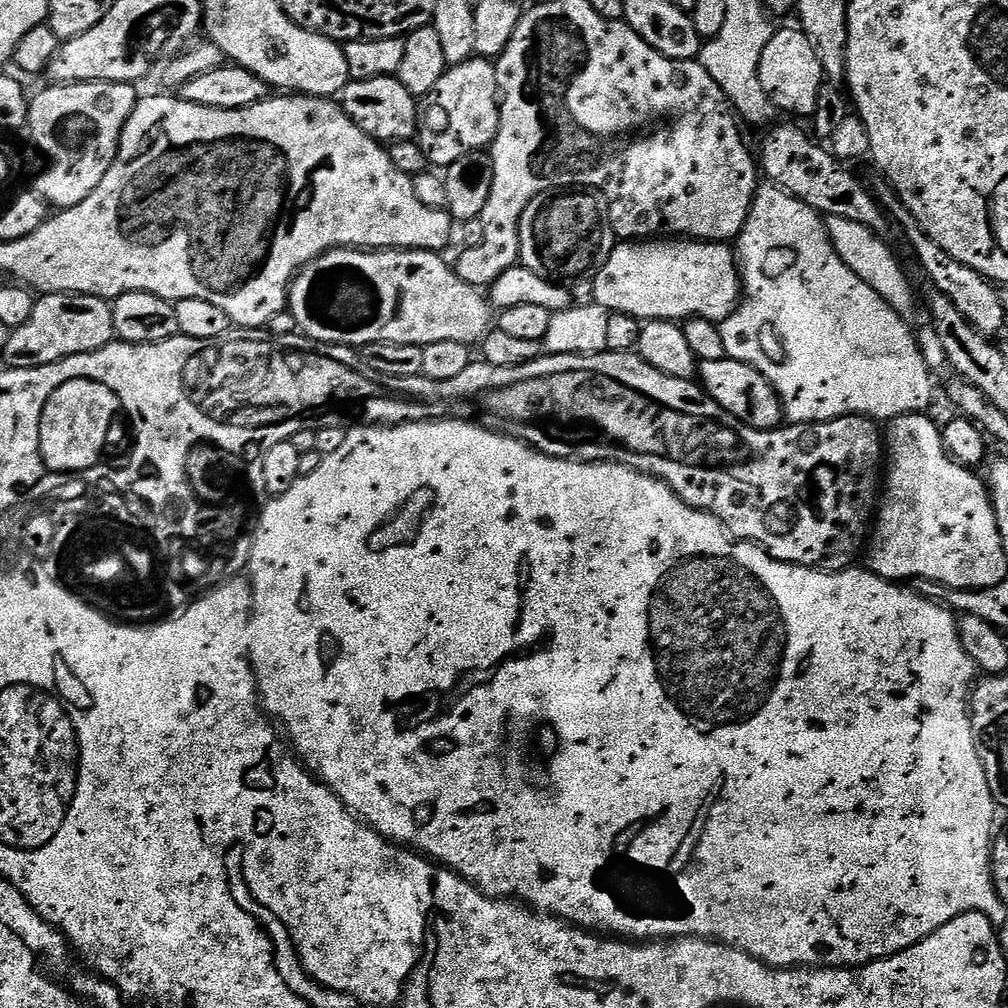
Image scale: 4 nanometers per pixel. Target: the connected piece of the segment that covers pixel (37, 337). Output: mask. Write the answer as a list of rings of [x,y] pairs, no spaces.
[[[50,292],[41,295],[36,301],[30,318],[22,326],[11,329],[6,346],[2,349],[3,363],[9,368],[37,368],[65,360],[78,354],[98,350],[113,343],[116,331],[112,317],[112,305],[101,296],[77,296],[75,292]]]

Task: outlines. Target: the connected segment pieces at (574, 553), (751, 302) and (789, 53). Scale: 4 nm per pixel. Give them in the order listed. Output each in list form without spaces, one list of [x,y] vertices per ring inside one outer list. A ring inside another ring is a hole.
[[[423,420],[423,421],[422,421],[422,422],[418,422],[418,423],[417,423],[417,424],[389,424],[389,425],[387,425],[387,426],[385,426],[385,425],[383,425],[383,424],[373,424],[373,425],[371,425],[371,426],[356,426],[356,427],[353,427],[353,428],[352,428],[352,429],[351,429],[351,431],[349,431],[349,433],[348,433],[348,437],[347,437],[347,438],[346,438],[346,442],[345,442],[345,443],[343,443],[343,445],[342,445],[342,447],[340,447],[340,448],[339,448],[339,449],[338,449],[338,450],[337,450],[337,451],[335,451],[335,452],[333,452],[333,453],[330,453],[330,454],[328,454],[328,455],[325,455],[325,456],[324,456],[324,457],[323,457],[323,459],[321,459],[321,460],[320,460],[320,461],[322,461],[322,462],[321,462],[321,464],[320,464],[320,465],[318,465],[318,466],[317,466],[317,468],[316,468],[316,469],[314,469],[314,470],[313,470],[313,472],[312,472],[312,473],[310,473],[310,474],[309,474],[309,476],[308,476],[308,473],[307,473],[307,474],[304,474],[304,475],[301,475],[301,477],[300,477],[300,479],[298,479],[298,480],[296,480],[296,481],[295,481],[295,482],[294,482],[294,486],[290,486],[290,490],[286,490],[286,494],[282,494],[282,495],[281,495],[281,496],[273,496],[273,497],[271,497],[271,499],[269,499],[269,500],[268,500],[268,501],[267,501],[267,503],[269,503],[269,504],[268,504],[268,505],[266,505],[266,506],[265,506],[265,508],[264,508],[264,513],[262,513],[262,514],[261,514],[261,513],[259,513],[259,516],[258,516],[258,519],[257,519],[257,521],[256,521],[256,537],[255,537],[255,538],[254,538],[254,546],[253,546],[253,547],[252,547],[252,553],[251,553],[251,554],[250,554],[250,562],[249,562],[249,563],[248,563],[248,571],[247,571],[247,575],[248,575],[248,576],[249,576],[249,577],[250,577],[250,583],[251,583],[251,585],[252,585],[252,606],[253,606],[253,609],[254,609],[254,615],[253,615],[253,616],[252,616],[252,617],[251,617],[251,620],[250,620],[250,659],[251,659],[251,661],[252,661],[252,670],[253,670],[253,672],[255,672],[255,673],[256,673],[256,686],[257,686],[257,689],[258,689],[258,691],[259,691],[259,694],[260,694],[260,698],[261,698],[261,701],[262,701],[262,708],[263,708],[263,711],[264,711],[264,712],[265,712],[265,713],[267,713],[267,715],[268,715],[268,716],[269,716],[269,717],[271,717],[271,719],[272,719],[272,720],[273,720],[273,721],[276,721],[276,722],[279,722],[279,723],[280,723],[280,724],[281,724],[281,725],[282,725],[282,728],[283,728],[283,724],[282,724],[282,723],[284,723],[284,728],[285,728],[285,729],[284,729],[284,728],[283,728],[283,731],[284,731],[284,732],[285,732],[285,733],[286,733],[286,736],[287,736],[287,732],[286,732],[286,731],[288,731],[288,736],[289,736],[289,737],[288,737],[288,736],[287,736],[287,739],[288,739],[288,740],[289,740],[289,741],[290,741],[290,748],[291,748],[291,751],[292,751],[292,752],[293,752],[293,753],[295,753],[295,755],[296,755],[296,756],[297,756],[297,757],[298,757],[298,759],[299,759],[299,761],[300,761],[300,763],[301,763],[301,764],[303,764],[303,765],[304,765],[304,767],[305,767],[305,768],[307,768],[307,769],[308,769],[308,771],[309,771],[309,772],[311,772],[311,773],[312,773],[312,775],[313,775],[313,776],[315,776],[315,777],[316,777],[316,779],[317,779],[317,780],[319,780],[319,781],[320,781],[320,783],[321,783],[321,784],[325,784],[325,785],[326,785],[326,787],[328,787],[328,789],[329,789],[329,790],[331,790],[331,791],[332,791],[332,792],[333,792],[333,793],[334,793],[334,794],[335,794],[335,795],[336,795],[336,797],[337,797],[337,798],[338,798],[338,799],[340,799],[340,801],[341,801],[341,802],[343,802],[343,804],[344,804],[344,805],[346,805],[346,807],[347,807],[347,808],[348,808],[348,810],[349,810],[349,811],[350,811],[350,812],[354,812],[354,813],[356,813],[356,815],[357,815],[357,816],[359,816],[359,817],[360,817],[360,819],[361,819],[361,820],[363,820],[363,821],[364,821],[364,823],[365,823],[365,824],[367,824],[367,825],[368,825],[368,827],[369,827],[369,828],[374,828],[374,829],[376,829],[376,831],[377,831],[377,832],[379,832],[379,833],[380,833],[380,835],[381,835],[381,836],[383,836],[383,837],[384,837],[384,839],[386,839],[386,840],[390,840],[390,841],[393,841],[393,842],[395,842],[395,843],[397,843],[397,844],[399,844],[399,845],[401,845],[401,846],[407,846],[407,847],[408,847],[408,848],[409,848],[409,849],[412,849],[412,850],[415,850],[415,851],[416,851],[416,852],[417,852],[417,853],[420,853],[420,854],[423,854],[423,855],[425,855],[425,856],[427,856],[427,857],[428,857],[428,859],[429,859],[429,860],[431,860],[431,861],[433,861],[433,862],[439,862],[439,863],[440,863],[440,864],[441,864],[441,865],[443,865],[443,867],[446,867],[446,868],[449,868],[449,870],[451,870],[451,871],[452,871],[452,872],[456,872],[456,873],[457,873],[457,874],[458,874],[458,875],[459,875],[459,876],[461,876],[461,878],[462,878],[462,879],[464,879],[464,880],[468,880],[468,881],[469,881],[469,882],[471,882],[471,884],[474,884],[474,885],[476,885],[476,887],[477,887],[477,888],[479,888],[479,889],[480,889],[480,891],[482,891],[482,892],[484,892],[484,893],[485,893],[485,894],[486,894],[486,895],[487,895],[487,896],[491,896],[491,897],[493,897],[493,898],[515,898],[515,899],[516,899],[516,900],[517,900],[517,901],[520,901],[520,902],[527,902],[527,903],[528,903],[528,904],[529,904],[529,905],[531,905],[531,907],[532,907],[532,908],[533,908],[533,909],[536,909],[536,910],[539,910],[539,911],[541,911],[541,912],[543,912],[543,913],[545,913],[545,914],[551,914],[551,915],[553,915],[553,916],[558,916],[558,917],[560,917],[560,919],[561,919],[561,920],[563,920],[563,921],[565,921],[565,922],[567,922],[567,923],[570,923],[570,924],[575,924],[575,925],[576,925],[576,927],[577,927],[577,928],[583,928],[583,929],[585,929],[585,930],[595,930],[595,931],[596,931],[596,932],[597,932],[597,933],[600,933],[600,934],[611,934],[611,935],[612,935],[612,936],[613,936],[613,937],[616,937],[616,938],[631,938],[631,939],[632,939],[632,940],[633,940],[633,941],[636,941],[636,942],[647,942],[647,941],[649,941],[649,940],[651,940],[651,939],[653,939],[653,938],[675,938],[675,937],[678,937],[678,936],[700,936],[700,937],[701,937],[701,938],[702,938],[702,939],[703,939],[703,940],[710,940],[710,939],[714,939],[714,940],[716,940],[716,941],[717,941],[717,942],[719,942],[719,944],[728,944],[728,945],[729,945],[729,946],[731,946],[731,947],[732,947],[732,948],[737,948],[737,949],[738,949],[738,950],[742,950],[742,951],[743,951],[743,952],[745,952],[745,953],[746,953],[746,954],[750,954],[750,955],[751,955],[751,956],[752,956],[752,957],[754,957],[754,959],[756,959],[756,960],[761,960],[761,962],[762,962],[762,963],[763,963],[763,964],[768,964],[768,965],[770,965],[770,966],[771,966],[771,967],[772,967],[772,968],[806,968],[806,967],[809,967],[809,966],[819,966],[819,967],[822,967],[822,968],[858,968],[858,967],[860,967],[860,965],[861,965],[861,964],[868,964],[868,963],[870,963],[870,961],[872,961],[872,960],[884,960],[884,959],[885,959],[885,958],[886,958],[886,957],[887,957],[887,956],[893,956],[893,955],[894,955],[894,954],[898,954],[898,953],[899,953],[899,952],[905,952],[905,951],[906,951],[906,950],[907,950],[907,949],[908,949],[908,948],[909,948],[909,947],[910,947],[910,946],[914,946],[914,945],[915,945],[915,944],[917,944],[917,943],[918,943],[918,942],[922,942],[922,938],[926,938],[926,937],[927,937],[927,936],[929,936],[929,935],[930,935],[930,934],[934,934],[934,930],[938,930],[938,929],[939,929],[939,928],[941,928],[941,927],[942,927],[942,926],[946,926],[946,922],[950,922],[950,921],[951,921],[951,920],[953,920],[953,919],[954,919],[954,918],[955,918],[955,917],[956,917],[956,916],[957,916],[957,914],[959,914],[959,913],[962,913],[962,912],[987,912],[987,913],[989,913],[989,912],[990,912],[990,911],[991,911],[991,910],[992,910],[992,907],[993,907],[993,909],[995,909],[995,908],[996,908],[996,907],[997,907],[997,906],[998,906],[998,905],[999,905],[999,902],[1000,902],[1000,901],[999,901],[999,898],[998,898],[998,896],[997,896],[997,894],[996,894],[996,888],[995,888],[995,882],[994,882],[994,880],[993,880],[993,873],[992,873],[992,864],[991,864],[991,863],[992,863],[992,848],[993,848],[993,841],[994,841],[994,830],[993,830],[993,832],[992,832],[992,823],[994,823],[994,822],[995,822],[995,820],[996,820],[996,812],[997,812],[997,813],[998,813],[998,805],[997,805],[997,802],[996,802],[996,799],[994,799],[994,797],[992,797],[992,795],[991,795],[991,794],[990,794],[990,782],[986,782],[986,770],[982,770],[982,762],[981,762],[981,761],[980,761],[980,759],[979,759],[979,758],[978,758],[978,750],[977,750],[977,749],[976,749],[976,747],[975,747],[975,746],[974,746],[974,738],[973,738],[973,737],[972,737],[972,718],[971,718],[971,715],[970,715],[970,689],[971,689],[971,688],[972,688],[972,687],[973,687],[973,684],[974,684],[974,679],[973,679],[973,680],[972,680],[972,675],[974,675],[974,674],[975,674],[975,675],[977,675],[977,672],[978,672],[978,669],[977,669],[977,667],[976,667],[976,665],[975,665],[975,664],[973,664],[973,662],[972,662],[972,659],[971,659],[971,658],[970,658],[970,654],[966,654],[966,650],[962,650],[962,642],[961,642],[961,641],[960,641],[960,635],[959,635],[959,634],[958,634],[958,626],[957,626],[957,625],[956,625],[956,622],[957,622],[957,617],[956,617],[956,616],[955,616],[955,615],[954,615],[954,613],[953,613],[953,611],[952,611],[952,609],[951,609],[951,608],[949,608],[949,607],[947,607],[947,606],[945,606],[945,605],[944,605],[944,604],[943,604],[943,603],[940,603],[940,602],[937,602],[937,601],[934,601],[934,600],[927,600],[927,598],[925,598],[925,597],[924,597],[924,596],[919,596],[919,594],[917,594],[917,592],[915,592],[915,590],[913,590],[913,589],[912,589],[912,588],[911,588],[911,587],[908,587],[908,586],[901,586],[901,585],[900,585],[900,584],[899,584],[899,583],[896,583],[896,582],[893,582],[893,581],[891,581],[891,580],[883,580],[883,578],[882,578],[882,577],[881,577],[881,576],[876,576],[876,575],[874,575],[874,573],[873,573],[873,572],[870,572],[870,571],[868,571],[868,569],[867,569],[867,567],[864,567],[864,566],[853,566],[853,567],[850,567],[850,568],[843,568],[843,569],[842,569],[842,570],[841,570],[841,572],[821,572],[821,571],[820,571],[820,569],[819,569],[819,568],[802,568],[802,567],[800,567],[800,565],[798,565],[798,564],[784,564],[784,563],[782,563],[782,561],[780,561],[780,560],[775,560],[775,559],[774,559],[774,558],[773,558],[773,557],[772,557],[772,556],[770,556],[770,555],[768,555],[768,553],[767,553],[767,551],[765,551],[765,549],[763,549],[763,548],[761,548],[761,547],[759,547],[759,546],[757,546],[757,545],[755,545],[755,544],[753,544],[753,543],[751,543],[751,542],[737,542],[737,541],[736,541],[736,540],[735,540],[735,539],[732,539],[732,538],[730,538],[730,532],[729,532],[729,529],[727,529],[727,528],[725,528],[725,527],[724,527],[724,524],[723,524],[723,522],[722,522],[722,521],[721,521],[721,520],[719,520],[719,518],[718,518],[718,517],[716,517],[716,516],[712,516],[712,515],[710,515],[710,514],[709,514],[709,513],[708,513],[708,512],[700,512],[700,511],[698,511],[698,510],[697,510],[697,509],[696,509],[696,508],[691,508],[691,506],[689,506],[689,505],[688,505],[688,504],[687,504],[687,503],[686,503],[686,502],[682,502],[682,498],[678,498],[678,497],[677,497],[677,496],[676,496],[676,495],[675,495],[675,494],[674,494],[674,490],[673,490],[673,489],[672,489],[672,488],[670,488],[670,487],[668,487],[668,485],[667,485],[667,484],[665,484],[665,483],[664,483],[664,481],[662,481],[662,480],[658,480],[658,479],[656,479],[656,477],[654,477],[654,476],[647,476],[647,474],[646,474],[646,473],[645,473],[645,472],[636,472],[636,471],[634,471],[634,469],[633,469],[633,468],[628,468],[628,467],[626,467],[626,465],[624,465],[624,464],[617,464],[617,463],[615,463],[615,462],[601,462],[601,463],[599,463],[599,464],[583,464],[583,463],[582,463],[582,461],[580,461],[580,460],[559,460],[559,459],[558,459],[558,458],[554,458],[554,457],[553,457],[553,456],[547,456],[547,455],[546,455],[546,454],[542,454],[542,453],[541,453],[541,452],[537,452],[537,451],[536,451],[536,449],[534,449],[534,448],[530,448],[530,447],[528,447],[528,445],[526,445],[526,444],[524,444],[524,443],[522,443],[522,441],[520,441],[520,440],[515,440],[515,438],[514,438],[514,437],[513,437],[513,436],[501,436],[501,435],[500,435],[500,433],[498,433],[498,432],[490,432],[490,431],[488,431],[488,429],[487,429],[487,428],[481,428],[481,427],[480,427],[480,425],[479,425],[479,424],[477,424],[477,423],[475,423],[475,422],[469,422],[469,421],[467,421],[467,420]]]
[[[768,182],[765,185],[765,188],[764,185],[757,187],[750,214],[734,244],[742,281],[742,295],[733,312],[725,320],[719,321],[727,359],[746,362],[754,366],[754,370],[763,374],[774,386],[776,393],[780,395],[780,405],[784,407],[785,417],[794,424],[817,424],[823,420],[836,420],[840,416],[867,416],[877,422],[887,422],[896,416],[909,416],[911,412],[923,413],[934,401],[933,373],[924,363],[924,353],[920,351],[917,337],[908,329],[910,328],[909,321],[899,317],[882,298],[882,295],[872,290],[862,278],[858,278],[846,262],[839,257],[828,236],[826,220],[821,213],[806,206],[806,202],[802,202],[797,196],[783,192],[775,184]]]
[[[796,26],[784,28],[781,32],[780,29],[773,31],[766,50],[762,50],[758,78],[769,105],[792,114],[799,113],[806,102],[818,94],[826,80],[822,62],[818,62],[818,54],[814,54],[814,46],[810,46],[810,38]]]

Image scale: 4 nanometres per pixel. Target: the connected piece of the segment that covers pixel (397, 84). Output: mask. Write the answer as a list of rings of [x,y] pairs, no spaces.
[[[396,76],[352,80],[343,90],[342,107],[347,116],[373,140],[391,146],[417,139],[420,127],[417,97],[412,96],[410,90],[406,90],[406,86],[402,86],[402,82]]]

